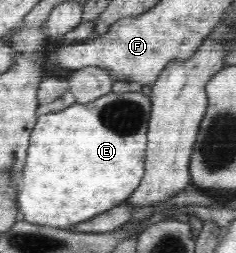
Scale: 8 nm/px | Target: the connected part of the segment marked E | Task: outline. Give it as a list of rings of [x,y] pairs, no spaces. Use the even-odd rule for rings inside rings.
[[[147,90],[142,92],[125,92],[125,93],[108,93],[103,97],[95,99],[91,103],[76,104],[67,107],[62,111],[49,113],[48,115],[39,116],[30,135],[30,142],[26,151],[25,165],[22,173],[17,179],[18,186],[18,211],[19,216],[23,217],[26,222],[35,226],[49,226],[54,229],[67,230],[69,226],[75,226],[81,222],[87,222],[100,213],[111,209],[113,206],[125,203],[133,192],[140,186],[144,176],[144,163],[146,158],[147,147],[147,130],[152,111],[152,101],[147,94]]]

